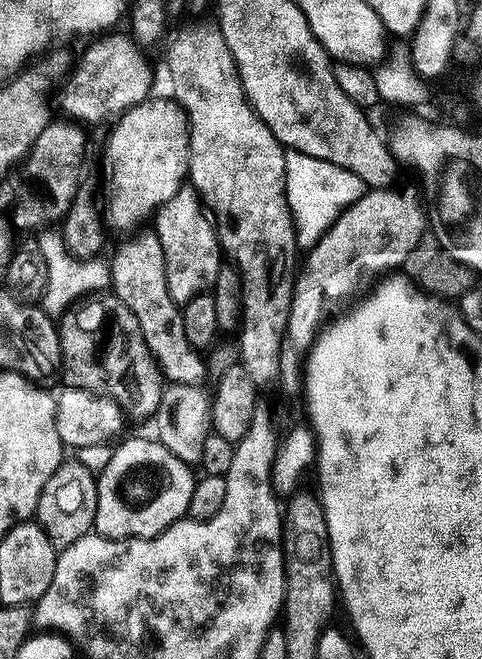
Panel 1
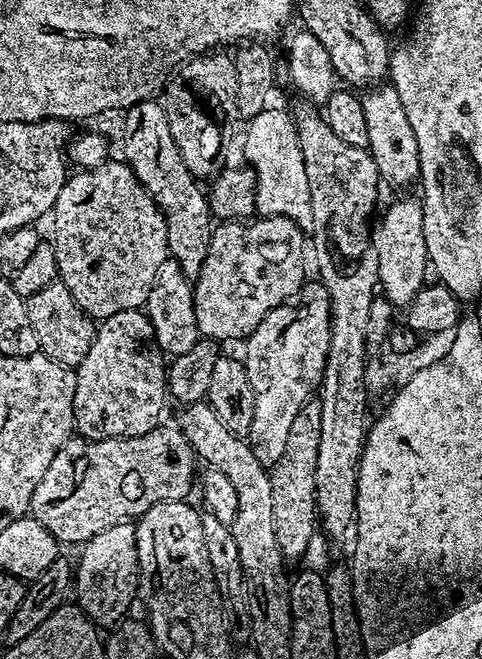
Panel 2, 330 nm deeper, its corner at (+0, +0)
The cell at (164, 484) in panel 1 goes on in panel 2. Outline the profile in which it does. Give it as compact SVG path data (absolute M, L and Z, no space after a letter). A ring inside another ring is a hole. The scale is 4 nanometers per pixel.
M121 522L94 534L79 549L80 561L74 564L74 600L81 612L97 626L116 624L128 612L132 599L137 599L140 563L136 545L136 525Z

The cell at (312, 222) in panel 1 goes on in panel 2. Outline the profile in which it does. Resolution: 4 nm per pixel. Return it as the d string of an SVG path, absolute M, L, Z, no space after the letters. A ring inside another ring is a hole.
M269 106L254 114L247 121L248 129L244 132L244 156L247 167L256 173L256 212L260 216L285 216L299 226L311 225L310 182L306 182L306 162L296 133L296 122L287 111Z

